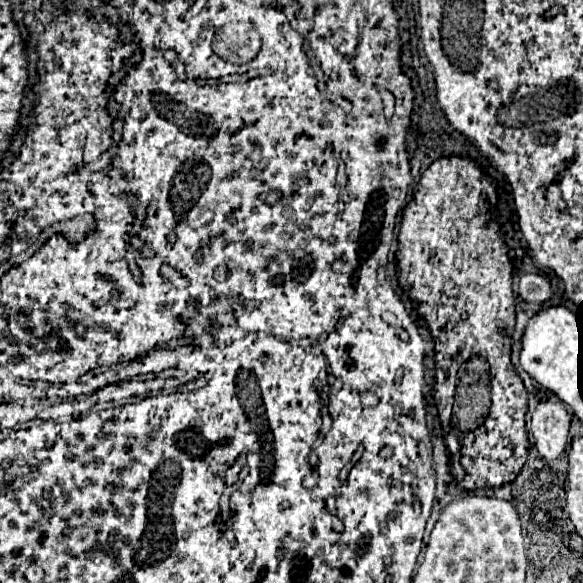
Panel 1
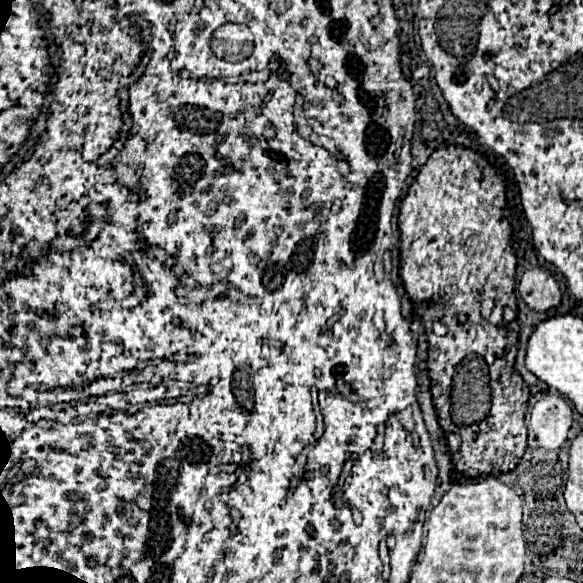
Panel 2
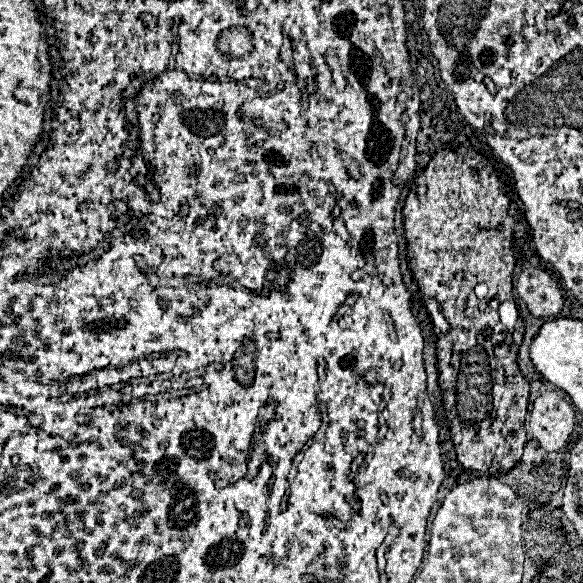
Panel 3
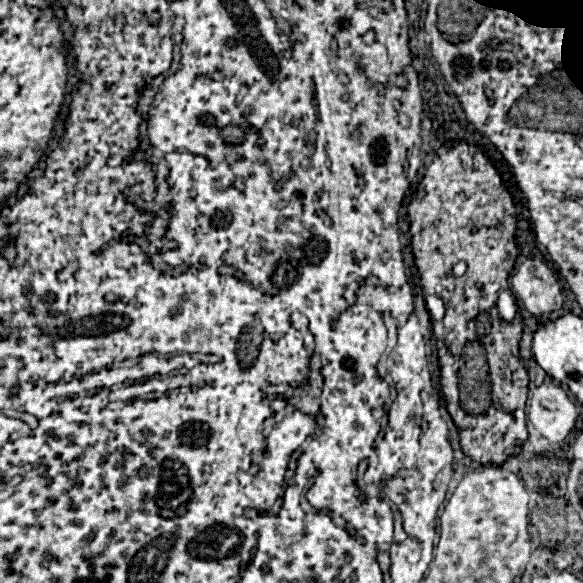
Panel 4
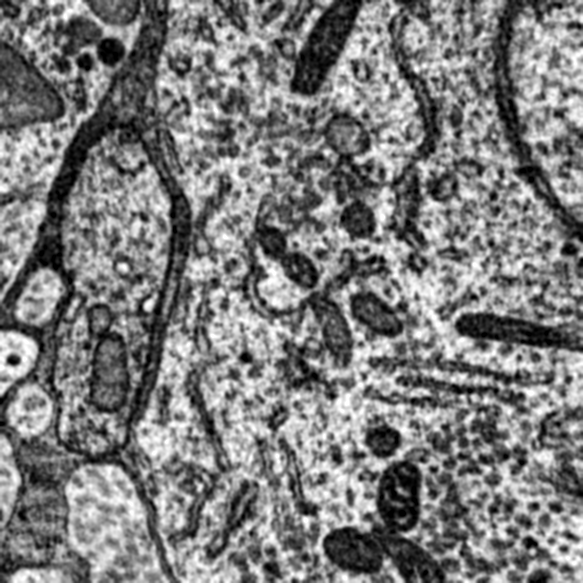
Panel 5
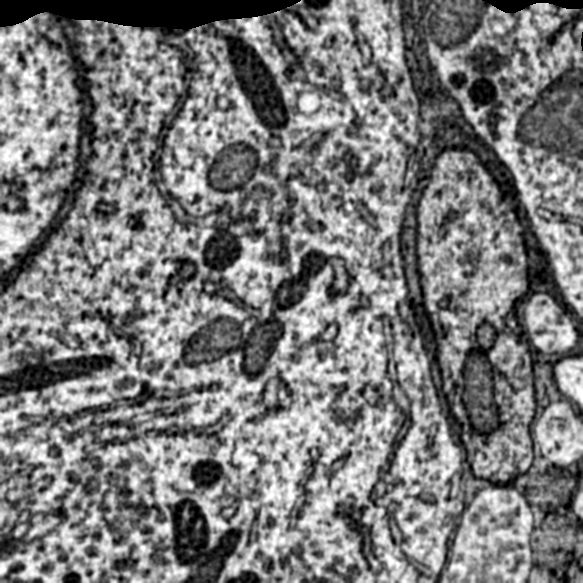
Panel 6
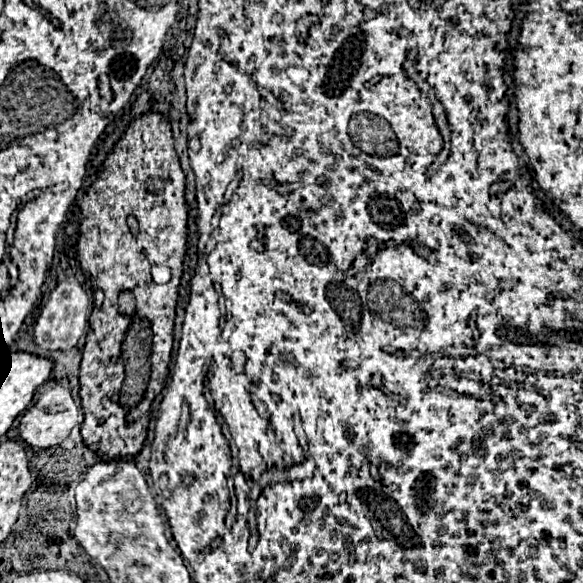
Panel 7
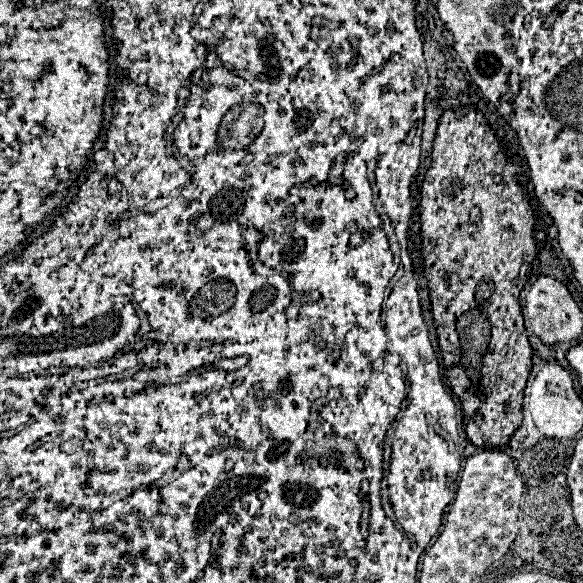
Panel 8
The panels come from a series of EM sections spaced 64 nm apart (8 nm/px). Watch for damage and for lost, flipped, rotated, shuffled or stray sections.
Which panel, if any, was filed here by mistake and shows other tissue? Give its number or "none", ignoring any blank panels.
none

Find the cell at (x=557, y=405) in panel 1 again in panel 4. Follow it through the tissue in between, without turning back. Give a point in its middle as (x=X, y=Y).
(x=552, y=412)

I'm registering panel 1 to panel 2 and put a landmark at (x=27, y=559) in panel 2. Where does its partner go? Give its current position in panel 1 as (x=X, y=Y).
(x=18, y=566)

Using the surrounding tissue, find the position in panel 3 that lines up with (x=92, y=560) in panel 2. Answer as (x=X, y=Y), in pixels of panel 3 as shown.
(x=86, y=565)

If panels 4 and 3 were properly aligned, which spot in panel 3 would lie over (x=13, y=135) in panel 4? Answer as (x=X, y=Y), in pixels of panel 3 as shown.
(x=12, y=137)

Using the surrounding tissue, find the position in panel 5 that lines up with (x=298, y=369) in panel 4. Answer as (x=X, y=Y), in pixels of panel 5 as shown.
(x=293, y=370)

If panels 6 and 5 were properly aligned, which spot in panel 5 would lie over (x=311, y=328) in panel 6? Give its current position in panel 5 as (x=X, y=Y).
(x=279, y=299)

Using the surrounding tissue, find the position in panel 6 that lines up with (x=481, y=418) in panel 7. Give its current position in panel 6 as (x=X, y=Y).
(x=134, y=456)

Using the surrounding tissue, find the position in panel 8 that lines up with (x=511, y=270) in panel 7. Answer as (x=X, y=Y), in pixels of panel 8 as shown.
(x=100, y=262)

